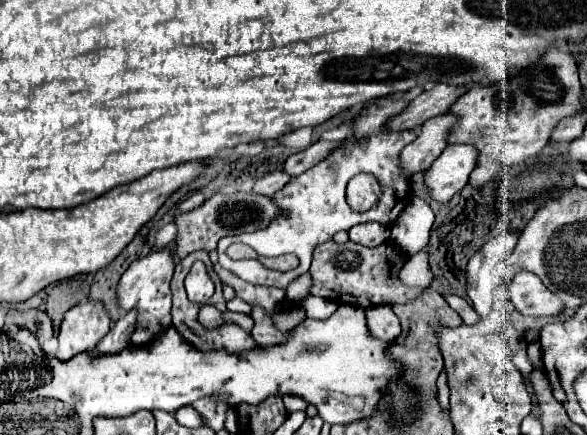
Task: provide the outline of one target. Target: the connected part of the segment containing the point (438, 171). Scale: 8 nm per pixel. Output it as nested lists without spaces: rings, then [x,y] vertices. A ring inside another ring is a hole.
[[[451,144],[447,146],[441,156],[431,164],[425,184],[429,188],[431,198],[437,202],[449,202],[451,196],[469,180],[471,170],[475,168],[475,158],[479,152],[467,144]]]

